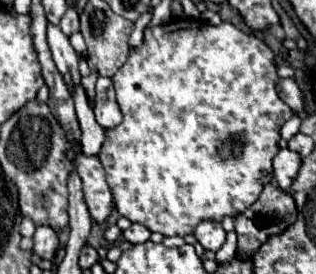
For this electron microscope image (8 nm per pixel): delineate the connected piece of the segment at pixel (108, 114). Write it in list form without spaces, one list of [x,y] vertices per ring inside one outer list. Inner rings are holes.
[[[98,78],[96,82],[96,108],[94,108],[94,114],[96,114],[96,122],[108,130],[108,128],[114,128],[122,122],[122,112],[120,112],[120,106],[114,98],[114,86],[112,86],[112,80],[110,78]]]

